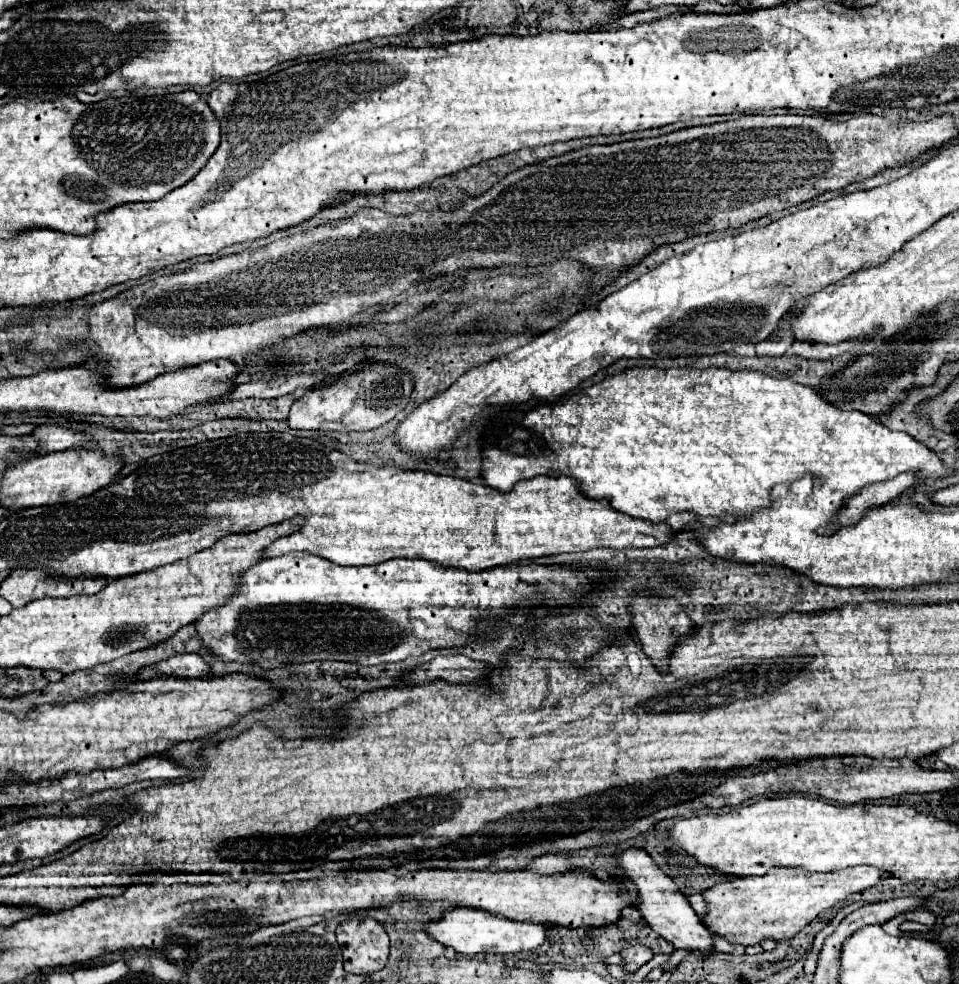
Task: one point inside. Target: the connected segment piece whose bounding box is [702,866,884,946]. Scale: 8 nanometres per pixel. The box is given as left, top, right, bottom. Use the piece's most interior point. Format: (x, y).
(777, 906)

